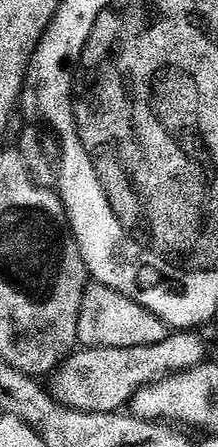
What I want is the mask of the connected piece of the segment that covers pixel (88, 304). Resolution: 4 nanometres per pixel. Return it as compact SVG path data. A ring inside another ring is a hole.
M91 282L81 302L77 334L83 348L147 348L164 340L169 334L169 328L161 318L145 310L145 306L133 302L127 293Z

